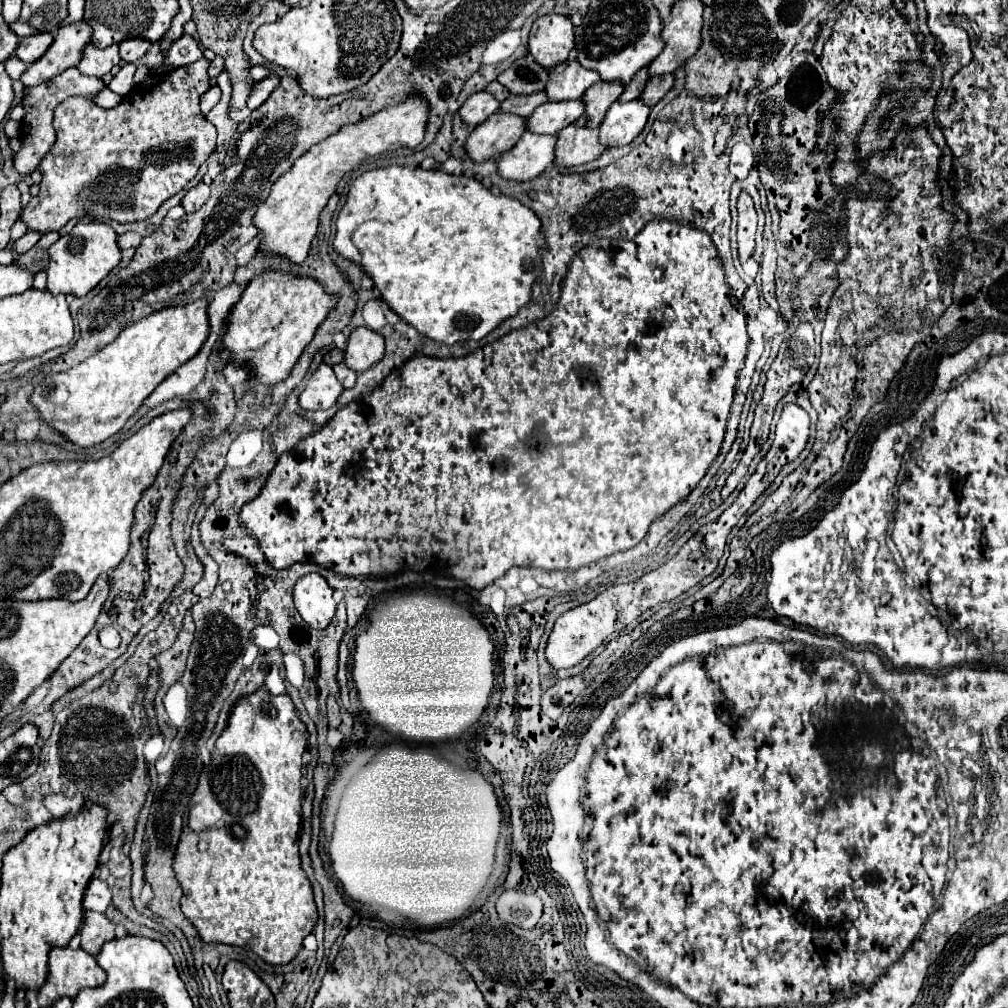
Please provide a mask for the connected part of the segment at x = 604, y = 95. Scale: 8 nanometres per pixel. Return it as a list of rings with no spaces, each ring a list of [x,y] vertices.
[[[599,81],[583,93],[581,101],[585,103],[587,127],[599,127],[599,123],[605,117],[605,111],[611,107],[611,103],[617,101],[621,91],[623,91],[623,85],[619,81],[615,81],[615,83]]]

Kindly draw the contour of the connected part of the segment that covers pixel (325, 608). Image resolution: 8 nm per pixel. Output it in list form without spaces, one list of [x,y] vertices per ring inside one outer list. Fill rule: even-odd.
[[[309,573],[295,583],[293,601],[303,621],[313,629],[325,629],[335,617],[333,589],[317,573]]]

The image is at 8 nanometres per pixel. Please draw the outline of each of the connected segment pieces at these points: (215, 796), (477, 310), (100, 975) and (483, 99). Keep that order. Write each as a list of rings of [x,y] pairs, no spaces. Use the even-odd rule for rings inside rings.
[[[259,689],[251,695],[241,697],[227,721],[227,727],[223,729],[223,733],[219,735],[219,739],[215,741],[215,751],[211,755],[211,763],[207,767],[203,767],[197,789],[189,801],[189,809],[187,809],[187,827],[183,832],[180,842],[175,852],[175,863],[173,869],[177,873],[177,881],[183,887],[183,897],[181,897],[181,911],[183,915],[195,925],[195,929],[199,931],[201,939],[207,943],[227,943],[227,945],[245,945],[251,951],[255,951],[263,961],[273,963],[273,965],[285,965],[289,963],[297,951],[301,949],[301,941],[305,935],[309,935],[317,923],[317,909],[315,909],[315,901],[313,901],[313,891],[311,891],[311,883],[305,875],[305,871],[301,869],[301,859],[299,859],[299,849],[297,849],[297,837],[299,837],[299,823],[301,823],[301,757],[303,751],[307,747],[307,729],[301,723],[301,719],[295,713],[293,701],[287,693],[283,695],[269,695],[265,689]],[[199,841],[207,843],[207,849],[197,849]]]
[[[381,167],[363,173],[353,181],[349,187],[347,201],[343,209],[337,215],[335,221],[335,239],[333,239],[333,249],[337,255],[343,259],[349,259],[351,263],[357,263],[371,279],[373,285],[381,293],[381,301],[389,305],[401,319],[405,319],[409,325],[413,325],[421,335],[429,337],[431,341],[453,345],[457,341],[481,341],[485,335],[489,335],[495,327],[499,327],[505,319],[513,317],[521,307],[525,307],[531,301],[531,285],[541,273],[541,255],[539,255],[539,245],[543,243],[541,235],[541,221],[539,217],[525,205],[521,205],[517,199],[511,199],[507,195],[493,195],[487,187],[483,187],[475,177],[471,175],[447,175],[439,169],[423,171],[419,167]]]
[[[55,947],[49,953],[49,975],[39,989],[39,1007],[51,1007],[61,997],[75,997],[85,987],[105,983],[105,971],[83,949]]]
[[[479,91],[473,93],[459,109],[459,115],[463,119],[465,125],[469,125],[471,129],[479,123],[483,123],[489,115],[493,115],[495,111],[499,111],[499,101],[487,93],[487,91]]]

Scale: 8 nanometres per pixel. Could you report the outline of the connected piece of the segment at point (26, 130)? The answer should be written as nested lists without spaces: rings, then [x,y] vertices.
[[[67,69],[61,75],[57,75],[55,79],[41,83],[37,87],[27,87],[25,89],[25,97],[23,97],[23,107],[25,107],[25,119],[23,119],[23,149],[17,153],[15,157],[15,169],[21,175],[29,175],[37,169],[39,161],[43,159],[43,155],[49,151],[49,147],[55,141],[55,129],[53,129],[53,111],[55,107],[65,101],[71,95],[81,95],[87,99],[93,99],[101,89],[105,87],[105,83],[97,77],[87,77],[83,73],[79,73],[77,69]]]

